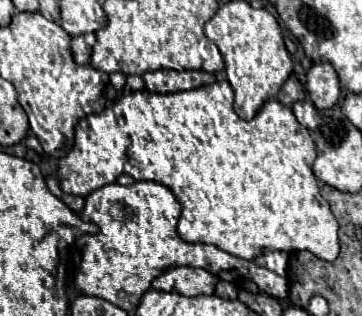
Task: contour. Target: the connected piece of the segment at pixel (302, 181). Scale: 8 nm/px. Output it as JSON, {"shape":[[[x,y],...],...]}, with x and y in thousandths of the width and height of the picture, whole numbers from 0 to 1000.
{"shape":[[[605,253],[594,266],[577,272],[555,272],[555,278],[533,278],[533,285],[511,285],[511,291],[478,291],[478,297],[417,297],[406,285],[384,285],[384,291],[356,291],[334,310],[318,316],[312,335],[290,342],[279,361],[251,361],[240,373],[229,373],[213,399],[207,399],[207,462],[202,475],[163,506],[157,525],[157,570],[174,595],[174,608],[185,614],[207,614],[207,620],[246,620],[257,601],[318,576],[334,551],[356,551],[373,570],[423,570],[439,576],[450,589],[461,589],[483,627],[500,639],[500,684],[494,684],[494,709],[489,709],[489,734],[511,766],[561,766],[561,772],[588,772],[655,816],[671,823],[699,823],[715,804],[732,797],[760,797],[760,791],[782,791],[782,797],[820,797],[820,791],[854,791],[865,797],[876,816],[887,823],[925,823],[936,804],[936,753],[931,753],[931,728],[936,709],[903,646],[903,633],[881,614],[881,576],[859,544],[859,519],[870,506],[870,449],[854,424],[848,405],[837,405],[820,373],[809,367],[804,342],[782,335],[771,316],[749,310],[738,316],[715,354],[704,361],[699,380],[671,380],[649,361],[644,348],[644,285],[633,272],[627,253]]]}

